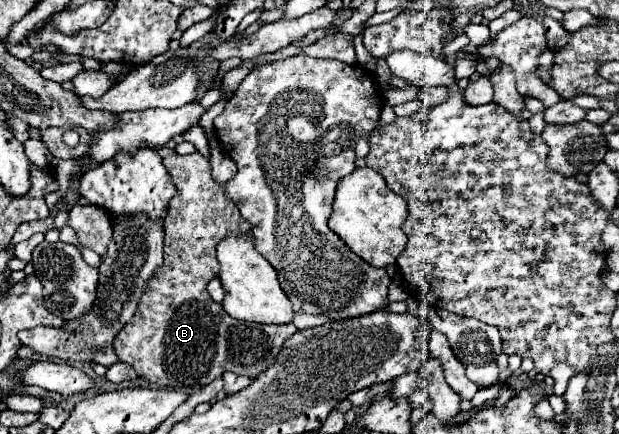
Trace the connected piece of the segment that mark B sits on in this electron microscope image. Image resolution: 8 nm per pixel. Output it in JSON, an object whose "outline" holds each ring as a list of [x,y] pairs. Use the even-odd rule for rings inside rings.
{"outline":[[[193,152],[189,156],[179,156],[179,154],[173,154],[173,156],[167,156],[163,160],[165,168],[169,170],[171,178],[173,178],[173,184],[177,186],[177,198],[171,200],[169,204],[169,214],[165,218],[165,246],[163,246],[163,254],[165,254],[165,262],[163,266],[157,270],[157,278],[151,278],[147,288],[145,288],[145,294],[141,296],[141,302],[139,302],[139,308],[135,312],[135,316],[131,318],[129,324],[123,326],[123,330],[117,334],[117,338],[113,340],[113,348],[119,356],[121,362],[127,362],[131,364],[141,378],[145,378],[147,382],[151,384],[157,384],[157,386],[171,386],[171,388],[201,388],[201,386],[207,386],[209,382],[213,382],[215,378],[221,378],[225,372],[235,372],[239,376],[249,376],[249,378],[257,378],[259,374],[263,374],[267,368],[273,366],[273,362],[277,362],[279,358],[279,352],[285,344],[285,340],[289,340],[289,336],[293,336],[297,332],[297,328],[293,324],[249,324],[249,322],[241,322],[237,318],[231,318],[229,314],[225,314],[223,306],[219,302],[215,302],[209,292],[207,292],[207,284],[213,276],[217,276],[217,270],[219,270],[219,262],[217,262],[217,256],[215,256],[215,246],[225,238],[227,230],[249,230],[249,222],[241,218],[239,210],[237,210],[237,204],[225,194],[225,184],[219,184],[213,174],[211,174],[211,166],[209,166],[209,160],[201,154],[201,152]]]}

